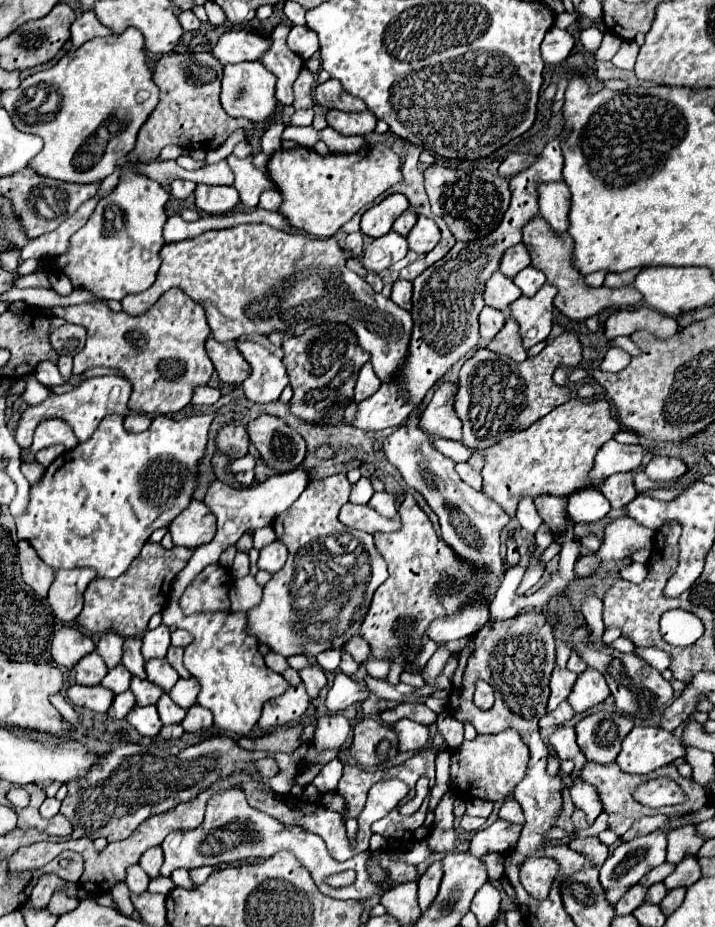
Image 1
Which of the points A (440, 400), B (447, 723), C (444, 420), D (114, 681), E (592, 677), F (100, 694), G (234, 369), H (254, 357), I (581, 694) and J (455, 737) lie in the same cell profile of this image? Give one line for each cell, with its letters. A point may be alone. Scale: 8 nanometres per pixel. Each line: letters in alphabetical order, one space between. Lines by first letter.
A C
B J
D
E I
F
G
H

